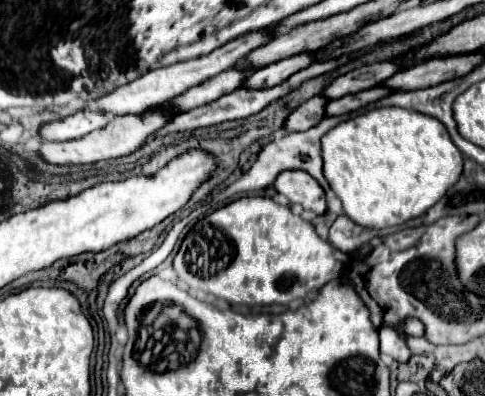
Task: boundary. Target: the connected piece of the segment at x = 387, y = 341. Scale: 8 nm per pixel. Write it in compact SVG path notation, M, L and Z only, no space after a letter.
M381 327L379 329L379 339L381 339L381 353L389 353L399 363L407 363L409 361L411 351L409 351L405 339L395 329Z

